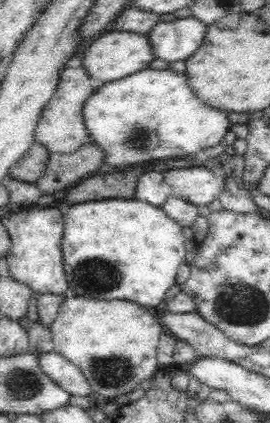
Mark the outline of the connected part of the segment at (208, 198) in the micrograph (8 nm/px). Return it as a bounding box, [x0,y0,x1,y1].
[161,166,224,206]

